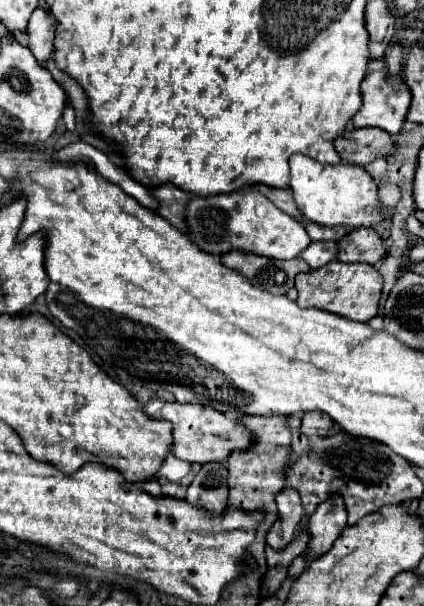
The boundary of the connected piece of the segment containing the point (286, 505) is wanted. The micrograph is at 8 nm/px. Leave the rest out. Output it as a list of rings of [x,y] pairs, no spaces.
[[[285,489],[277,493],[277,509],[279,509],[277,521],[267,531],[265,543],[279,551],[279,549],[285,549],[293,541],[295,531],[301,523],[303,507],[299,501],[299,493],[295,493],[295,489]]]

